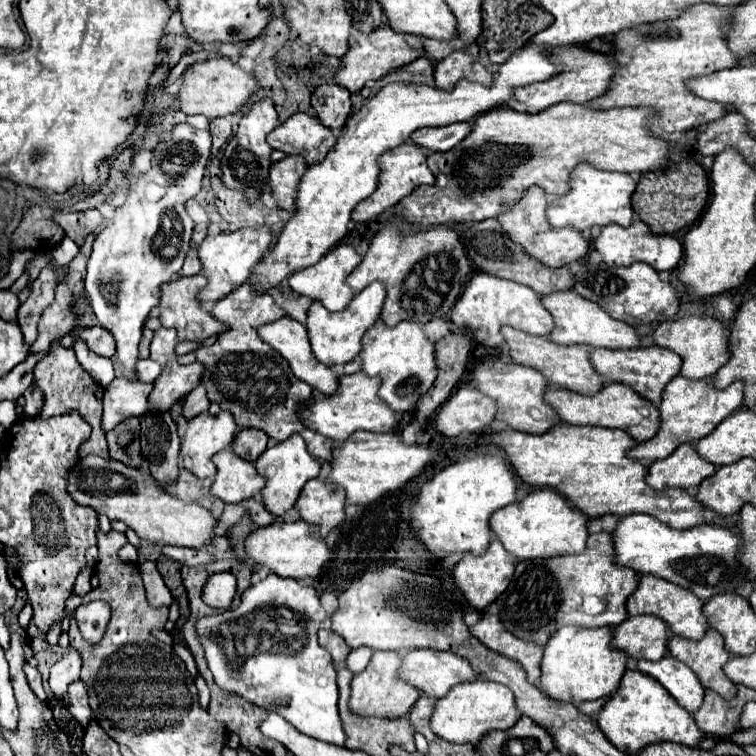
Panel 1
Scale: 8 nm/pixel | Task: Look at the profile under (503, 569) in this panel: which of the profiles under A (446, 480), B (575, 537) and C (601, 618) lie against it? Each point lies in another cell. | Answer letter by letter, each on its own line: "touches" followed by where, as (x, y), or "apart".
A: touches (482, 552)
B: touches (505, 548)
C: touches (510, 580)

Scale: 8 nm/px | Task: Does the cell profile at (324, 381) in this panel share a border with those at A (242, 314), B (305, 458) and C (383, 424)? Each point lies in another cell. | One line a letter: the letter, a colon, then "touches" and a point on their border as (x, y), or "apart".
A: touches (279, 352)
B: apart
C: touches (328, 394)

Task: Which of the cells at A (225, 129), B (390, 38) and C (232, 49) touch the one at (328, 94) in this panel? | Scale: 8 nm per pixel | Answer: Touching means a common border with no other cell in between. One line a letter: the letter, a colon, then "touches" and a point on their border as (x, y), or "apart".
A: apart
B: touches (341, 85)
C: apart

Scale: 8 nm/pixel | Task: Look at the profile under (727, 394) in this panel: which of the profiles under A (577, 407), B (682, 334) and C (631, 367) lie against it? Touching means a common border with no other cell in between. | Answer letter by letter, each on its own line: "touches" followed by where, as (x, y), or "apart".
A: touches (658, 428)
B: touches (694, 379)
C: touches (665, 387)

